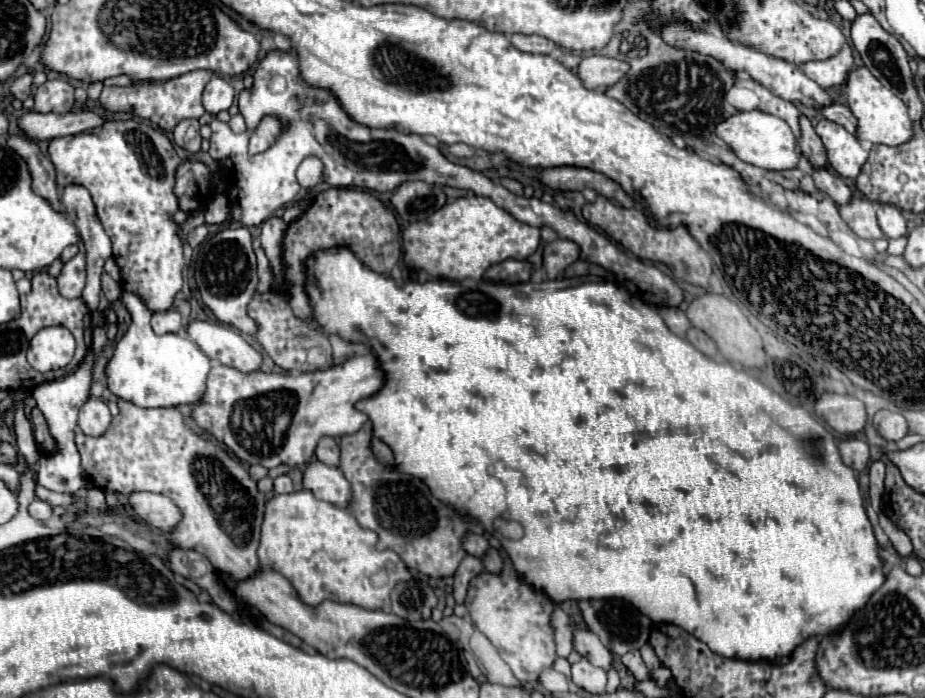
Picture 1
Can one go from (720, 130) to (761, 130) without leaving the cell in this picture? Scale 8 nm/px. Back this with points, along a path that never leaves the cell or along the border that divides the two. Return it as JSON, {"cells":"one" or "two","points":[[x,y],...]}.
{"cells":"one","points":[[750,143],[762,130]]}

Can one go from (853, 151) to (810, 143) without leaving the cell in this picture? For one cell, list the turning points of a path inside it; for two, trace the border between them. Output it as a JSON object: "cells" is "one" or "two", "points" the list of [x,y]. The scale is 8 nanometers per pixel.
{"cells":"two","points":[[814,122],[816,134],[818,134],[820,140],[822,140],[822,144],[824,145],[824,152],[826,153],[828,159],[828,166]]}

